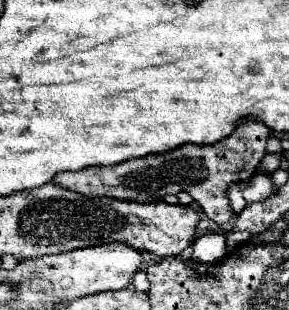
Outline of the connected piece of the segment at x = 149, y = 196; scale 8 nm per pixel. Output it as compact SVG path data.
M244 122L232 136L212 146L184 144L164 154L148 154L116 166L88 166L78 172L64 172L54 176L54 182L62 188L74 188L86 196L112 196L136 202L152 202L164 198L166 194L188 192L210 220L216 224L226 224L234 218L228 188L236 182L250 180L256 174L258 164L266 156L266 140L270 134L272 130L260 122Z

